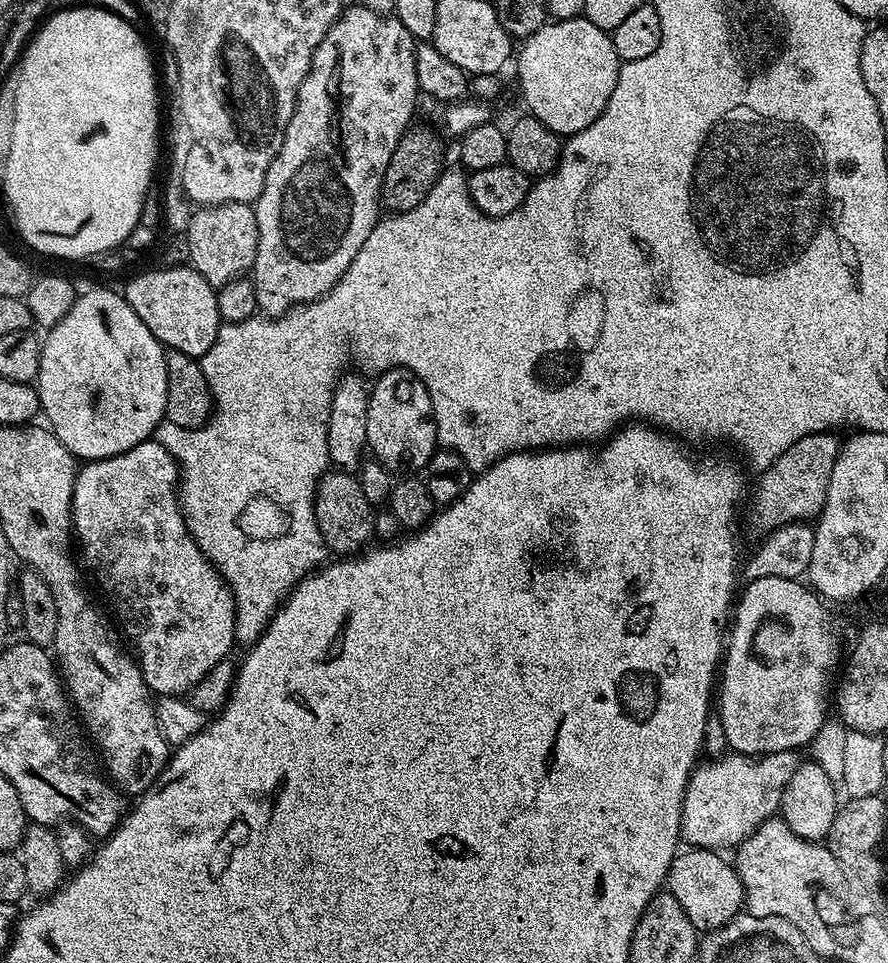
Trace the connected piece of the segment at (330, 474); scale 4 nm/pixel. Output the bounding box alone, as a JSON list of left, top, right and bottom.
[316,470,377,558]

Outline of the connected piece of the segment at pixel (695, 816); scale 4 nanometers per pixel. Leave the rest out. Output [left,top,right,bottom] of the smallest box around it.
[680,751,802,850]

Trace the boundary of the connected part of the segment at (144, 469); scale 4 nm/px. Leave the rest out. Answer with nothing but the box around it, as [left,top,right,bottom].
[72,438,237,697]

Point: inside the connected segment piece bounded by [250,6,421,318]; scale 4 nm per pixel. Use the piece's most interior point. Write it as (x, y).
(321, 198)

